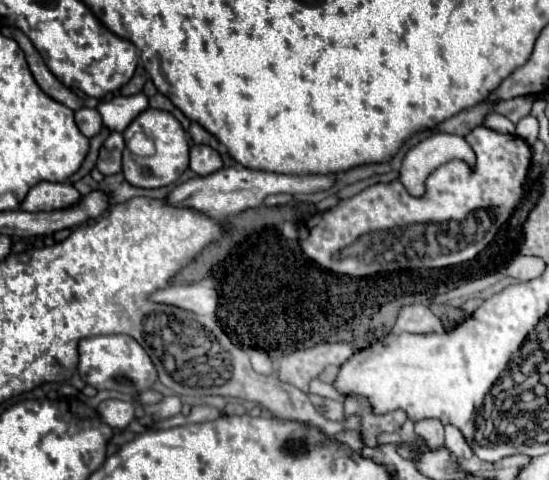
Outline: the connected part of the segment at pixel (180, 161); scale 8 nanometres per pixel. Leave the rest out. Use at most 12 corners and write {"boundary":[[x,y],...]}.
{"boundary":[[147,108],[123,136],[147,134],[153,156],[123,154],[123,174],[139,188],[173,184],[189,166],[181,122]]}

